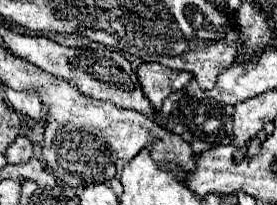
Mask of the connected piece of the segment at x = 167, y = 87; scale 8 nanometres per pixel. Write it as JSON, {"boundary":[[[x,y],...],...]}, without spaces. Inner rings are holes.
{"boundary":[[[143,63],[137,69],[137,75],[143,85],[143,93],[155,105],[155,109],[161,109],[165,97],[169,97],[177,89],[187,87],[193,79],[189,71],[171,71],[169,67],[163,67],[159,63]]]}

